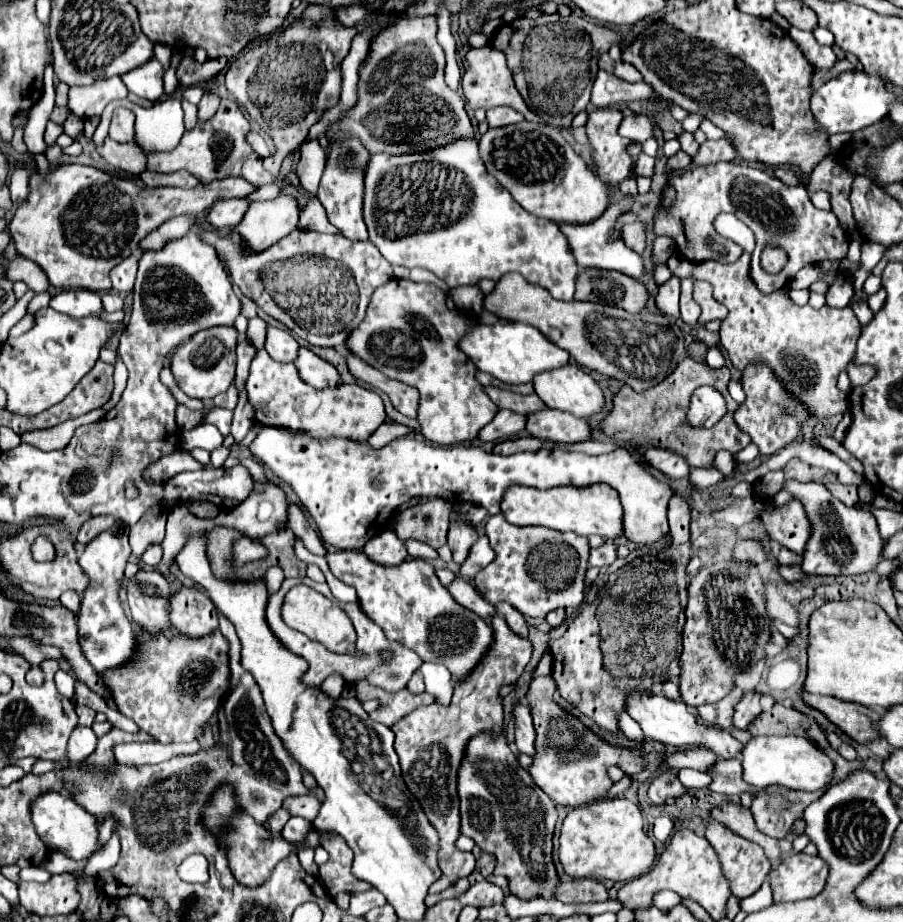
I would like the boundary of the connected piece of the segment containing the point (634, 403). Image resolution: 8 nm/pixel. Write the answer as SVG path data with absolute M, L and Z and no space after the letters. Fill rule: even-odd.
M684 358L678 364L678 368L666 380L656 384L654 388L648 388L648 390L636 394L632 388L622 386L614 394L612 410L604 416L604 420L600 422L600 428L608 438L612 438L618 444L620 442L632 442L632 444L638 444L638 446L654 446L654 448L672 450L672 452L684 456L690 466L710 468L712 456L718 450L728 450L728 452L736 454L750 444L748 436L744 436L744 432L740 432L736 428L736 422L732 420L732 412L736 410L736 402L726 392L728 380L730 380L730 372L728 372L726 366L714 370L714 368L702 364L694 358ZM702 384L712 384L714 388L718 388L720 394L724 396L726 404L728 404L728 418L718 420L710 430L684 426L684 410L688 406L688 400L690 400L692 392Z

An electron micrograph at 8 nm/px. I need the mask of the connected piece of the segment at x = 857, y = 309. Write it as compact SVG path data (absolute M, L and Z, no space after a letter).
M859 301L853 304L853 311L861 326L866 326L874 314L867 305L867 301Z

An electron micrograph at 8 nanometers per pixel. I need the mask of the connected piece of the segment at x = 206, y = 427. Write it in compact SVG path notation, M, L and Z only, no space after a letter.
M202 424L200 428L194 428L190 432L184 432L180 436L180 446L186 450L194 450L194 448L204 448L204 450L214 450L218 446L222 446L222 434L218 432L216 426L212 424Z

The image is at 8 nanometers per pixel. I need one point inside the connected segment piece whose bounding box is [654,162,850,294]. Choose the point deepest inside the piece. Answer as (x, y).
(775, 212)

